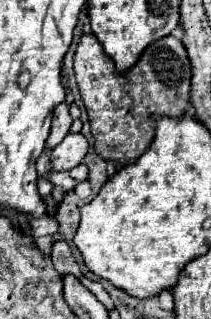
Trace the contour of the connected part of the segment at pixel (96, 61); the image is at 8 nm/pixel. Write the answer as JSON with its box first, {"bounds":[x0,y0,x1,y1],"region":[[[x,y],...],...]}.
{"bounds":[73,33,191,165],"region":[[[93,33],[81,35],[73,57],[75,79],[89,115],[95,151],[105,161],[111,159],[125,165],[141,157],[151,145],[155,135],[155,125],[149,119],[151,115],[179,117],[185,113],[191,89],[191,65],[183,43],[173,35],[151,43],[141,53],[139,61],[125,73],[117,73],[111,65],[111,59],[101,49],[103,47]]]}

